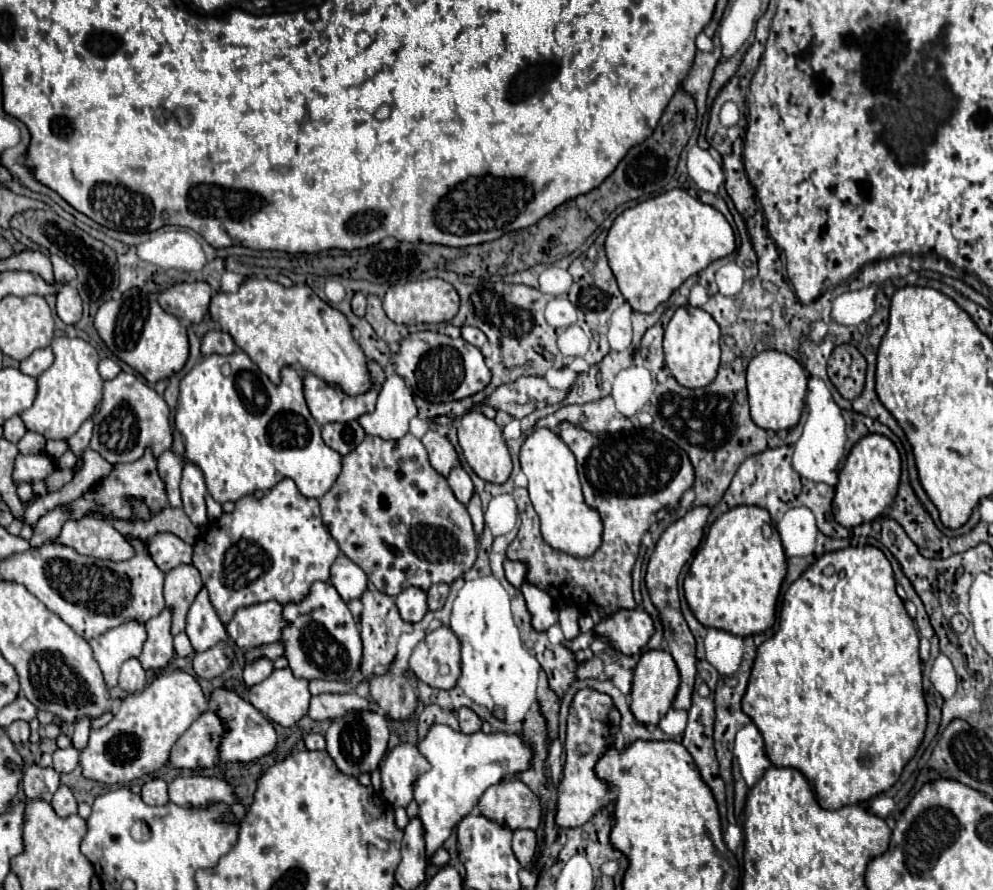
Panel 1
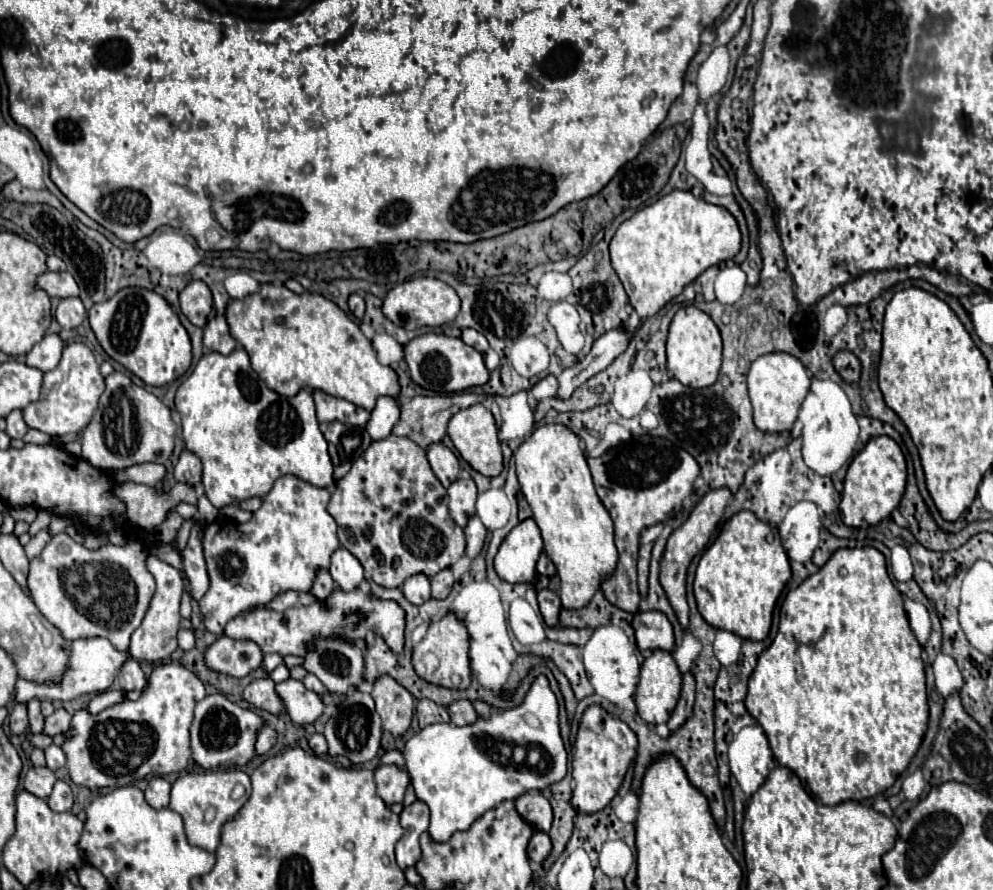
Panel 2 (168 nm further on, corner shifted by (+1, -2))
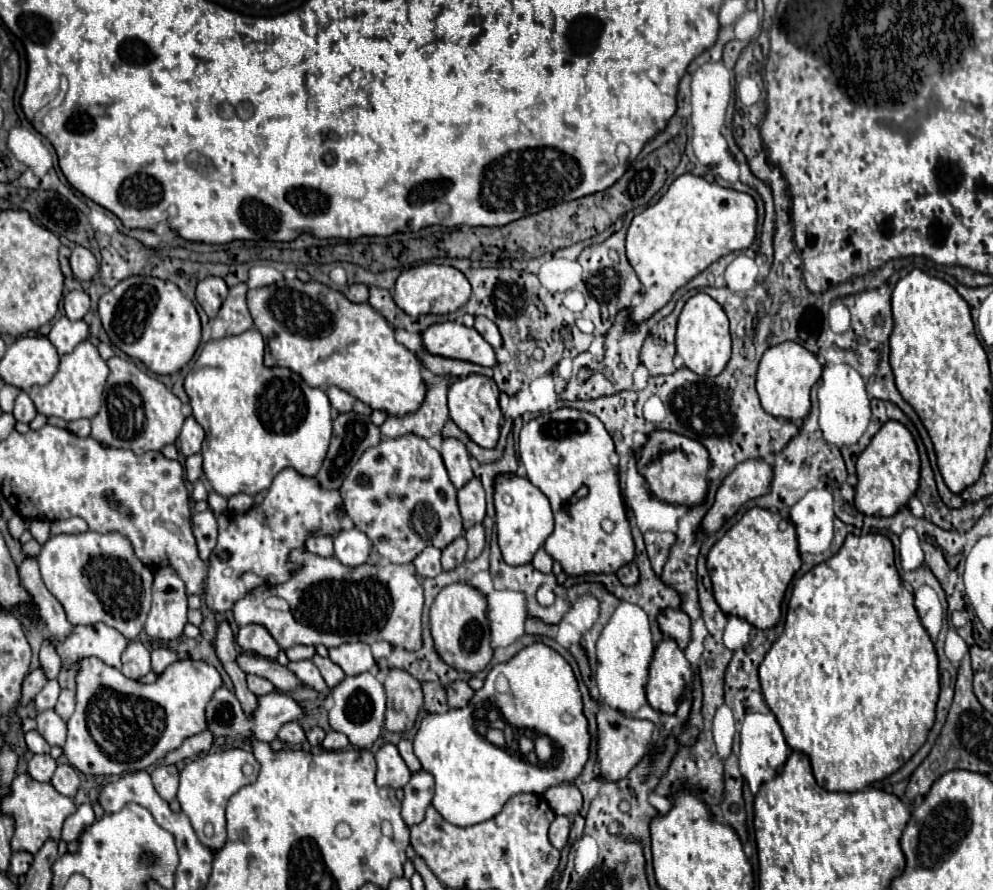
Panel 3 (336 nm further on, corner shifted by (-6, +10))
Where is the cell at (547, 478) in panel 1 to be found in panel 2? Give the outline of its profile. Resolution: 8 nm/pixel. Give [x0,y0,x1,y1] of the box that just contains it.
[514,423,618,609]

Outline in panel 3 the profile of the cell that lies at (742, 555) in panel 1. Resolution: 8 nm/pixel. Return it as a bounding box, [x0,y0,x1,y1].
[707,507,801,629]

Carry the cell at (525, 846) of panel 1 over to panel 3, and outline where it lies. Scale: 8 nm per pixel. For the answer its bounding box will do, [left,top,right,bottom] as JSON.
[549,817,571,849]

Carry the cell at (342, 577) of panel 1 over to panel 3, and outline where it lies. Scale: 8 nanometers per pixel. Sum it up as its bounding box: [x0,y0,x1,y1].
[335,527,371,567]

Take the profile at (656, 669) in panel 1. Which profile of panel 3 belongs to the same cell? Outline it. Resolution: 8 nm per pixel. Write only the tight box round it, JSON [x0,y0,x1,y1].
[647,639,691,713]

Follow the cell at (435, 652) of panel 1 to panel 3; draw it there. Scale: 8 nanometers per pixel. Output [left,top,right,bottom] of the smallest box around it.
[431,583,493,673]

